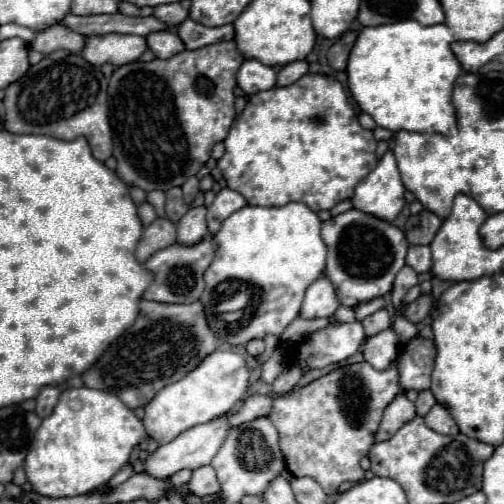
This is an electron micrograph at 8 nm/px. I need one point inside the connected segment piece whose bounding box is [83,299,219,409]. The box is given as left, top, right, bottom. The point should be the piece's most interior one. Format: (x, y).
(166, 342)

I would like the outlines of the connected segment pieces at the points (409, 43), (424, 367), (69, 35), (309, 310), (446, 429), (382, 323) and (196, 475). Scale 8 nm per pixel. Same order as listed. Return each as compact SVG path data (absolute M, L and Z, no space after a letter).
M407 19L379 27L363 27L347 63L349 91L353 99L379 127L393 133L405 129L457 135L457 117L451 93L455 79L461 75L461 63L451 50L453 42L453 31L445 21L423 26Z
M415 337L403 347L399 357L399 375L405 391L429 389L435 355L437 355L437 349L433 345L433 339Z
M53 25L41 33L37 33L35 41L31 43L31 47L43 55L49 55L57 49L65 49L71 53L77 53L83 49L85 45L85 37L81 37L79 33L73 33L71 29L65 29L65 25Z
M323 275L319 277L305 293L303 305L301 305L301 317L303 319L313 319L313 317L331 317L337 307L339 307L339 297L337 289L333 283Z
M435 403L433 409L425 415L425 423L437 431L437 433L443 433L443 435L457 435L459 429L457 429L457 423L453 421L451 413L447 411L445 405L441 403Z
M379 309L377 313L365 317L365 319L361 321L361 325L363 325L363 329L365 329L365 335L371 337L371 335L375 335L375 333L391 327L391 315L389 315L387 309Z
M211 465L193 469L193 475L189 479L189 493L197 495L197 497L207 497L207 495L219 493L219 483L215 477L215 469Z

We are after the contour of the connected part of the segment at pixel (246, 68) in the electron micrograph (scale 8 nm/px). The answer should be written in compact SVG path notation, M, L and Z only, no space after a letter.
M245 59L241 69L237 71L237 85L247 95L253 95L253 93L275 87L277 85L277 73L273 71L273 67L267 67L257 59Z

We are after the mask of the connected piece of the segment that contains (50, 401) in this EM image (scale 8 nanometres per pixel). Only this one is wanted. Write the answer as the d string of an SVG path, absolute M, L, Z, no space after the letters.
M43 387L41 393L37 395L35 413L37 413L39 417L47 417L47 415L53 411L53 407L57 405L59 395L61 395L61 389L59 389L59 387Z

